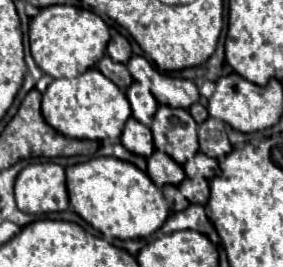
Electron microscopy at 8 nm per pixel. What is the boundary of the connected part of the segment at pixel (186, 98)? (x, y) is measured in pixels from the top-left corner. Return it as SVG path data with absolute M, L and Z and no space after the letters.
M132 57L128 63L130 73L136 71L136 67L144 69L148 79L150 79L150 91L154 95L154 99L160 105L168 105L172 109L182 107L188 109L190 105L194 105L198 101L198 87L194 85L194 81L188 79L178 79L178 77L168 77L162 75L160 71L156 71L144 57Z

